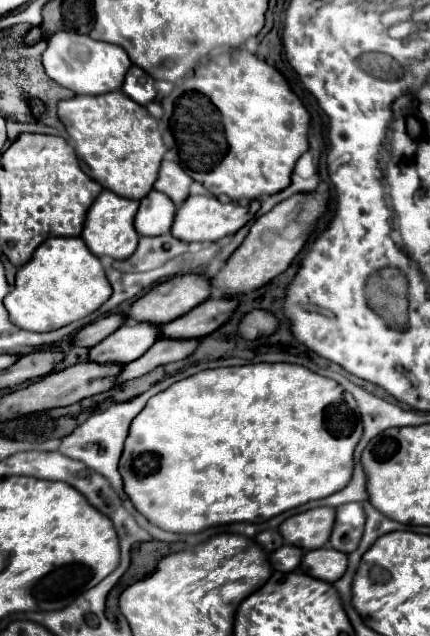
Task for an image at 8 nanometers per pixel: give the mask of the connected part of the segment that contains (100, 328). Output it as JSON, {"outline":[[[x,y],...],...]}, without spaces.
{"outline":[[[113,313],[107,315],[91,325],[87,325],[83,331],[79,331],[79,335],[75,337],[75,345],[81,347],[93,347],[99,341],[103,341],[107,335],[111,335],[113,331],[117,331],[121,325],[125,323],[125,315],[123,313]]]}

